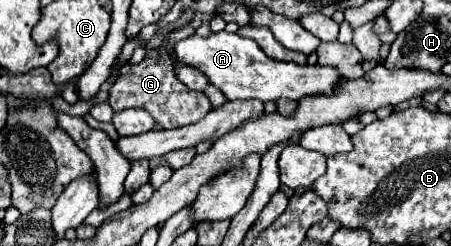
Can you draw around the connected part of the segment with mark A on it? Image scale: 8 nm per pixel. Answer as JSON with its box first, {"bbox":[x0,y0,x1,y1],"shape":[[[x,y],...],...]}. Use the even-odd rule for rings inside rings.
{"bbox":[174,32,342,102],"shape":[[[218,32],[210,34],[208,38],[190,36],[174,46],[176,60],[188,66],[194,66],[202,70],[210,84],[214,84],[218,90],[224,92],[228,100],[250,100],[258,98],[262,102],[268,100],[280,100],[288,98],[294,102],[300,102],[308,96],[330,96],[334,94],[338,82],[342,80],[340,72],[336,68],[324,68],[324,66],[298,66],[294,62],[278,62],[268,58],[256,42],[250,38],[242,38],[238,34]]]}

